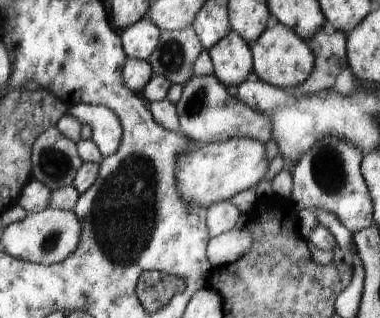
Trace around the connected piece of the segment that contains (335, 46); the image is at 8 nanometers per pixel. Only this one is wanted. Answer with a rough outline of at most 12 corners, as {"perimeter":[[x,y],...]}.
{"perimeter":[[321,28],[307,42],[315,56],[298,94],[334,88],[348,67],[347,35]]}

